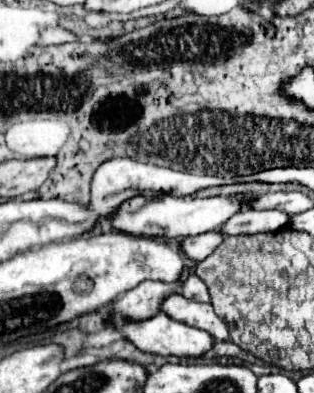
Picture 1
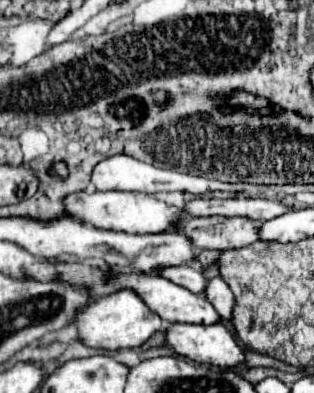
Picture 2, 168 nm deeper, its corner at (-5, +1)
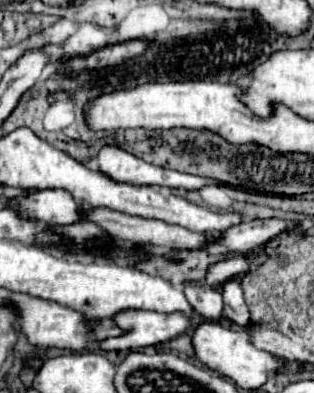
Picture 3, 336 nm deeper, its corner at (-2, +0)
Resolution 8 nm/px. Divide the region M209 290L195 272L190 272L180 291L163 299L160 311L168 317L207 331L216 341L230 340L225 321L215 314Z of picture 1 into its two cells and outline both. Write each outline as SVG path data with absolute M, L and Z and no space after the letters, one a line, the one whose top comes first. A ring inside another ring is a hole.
M190 272L187 280L185 280L180 289L180 293L187 299L192 299L201 303L211 302L207 285L197 277L195 272Z
M178 291L163 299L160 311L175 321L207 331L216 341L230 340L225 321L215 314L211 303L187 299Z

